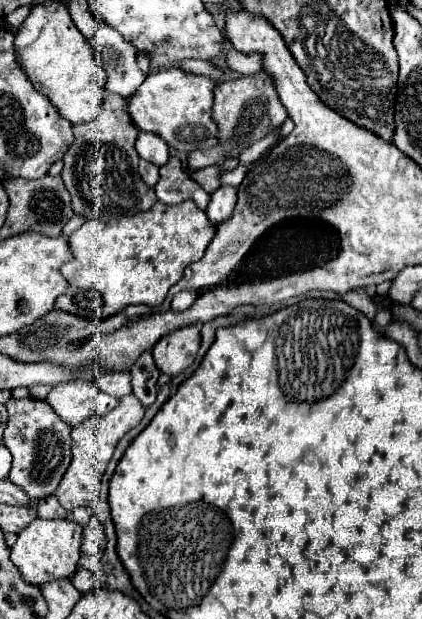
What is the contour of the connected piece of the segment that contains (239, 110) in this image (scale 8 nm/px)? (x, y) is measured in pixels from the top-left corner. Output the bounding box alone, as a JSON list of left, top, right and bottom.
[188,71,288,169]

